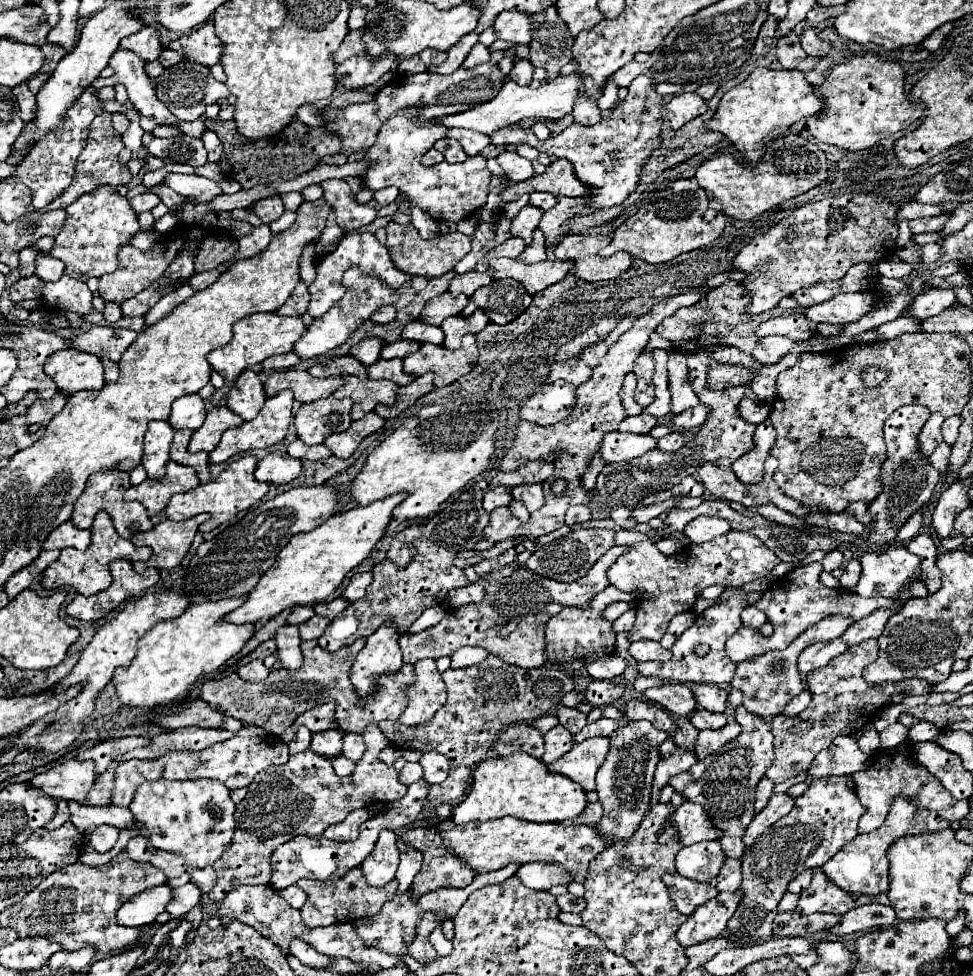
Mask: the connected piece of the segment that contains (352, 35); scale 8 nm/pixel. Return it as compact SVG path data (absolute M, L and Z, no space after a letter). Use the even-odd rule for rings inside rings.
M356 29L356 31L350 31L344 39L344 43L338 47L338 51L332 55L336 63L342 63L346 59L350 59L352 55L356 53L362 53L366 47L364 47L364 41L362 41L362 35L364 35L364 29Z

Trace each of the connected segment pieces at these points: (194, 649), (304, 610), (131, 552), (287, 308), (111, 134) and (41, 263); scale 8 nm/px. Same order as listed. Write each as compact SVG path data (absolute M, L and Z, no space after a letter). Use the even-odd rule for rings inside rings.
M240 595L240 599L220 599L216 603L190 605L180 617L176 617L172 621L160 621L152 629L148 629L138 641L138 653L134 657L134 663L130 667L120 667L112 677L112 683L118 691L118 699L126 705L148 707L148 709L154 709L158 705L170 705L172 701L182 697L198 677L216 671L230 657L240 653L242 647L254 637L256 627L254 625L234 625L234 623L226 621L224 615L232 613L244 601L246 601L246 595Z
M304 605L304 607L294 607L292 609L292 613L288 615L288 623L296 623L296 625L300 625L300 623L304 623L304 621L308 621L310 617L314 617L316 613L312 611L312 607L310 605Z
M100 511L92 523L92 543L86 551L78 551L78 549L64 549L58 557L58 561L54 561L46 571L44 571L44 577L42 577L42 587L44 589L58 589L58 587L74 587L80 595L94 595L98 591L104 591L110 583L112 583L112 575L110 575L110 569L108 565L116 559L126 559L130 563L134 561L146 561L150 557L150 551L136 551L136 547L128 541L128 539L122 539L114 525L112 525L112 519L106 515L106 511Z
M300 281L300 283L296 285L296 289L294 289L292 299L288 299L288 301L278 309L278 313L280 313L280 315L304 315L306 309L308 309L308 299L310 299L308 287Z
M102 113L98 115L92 125L90 125L90 135L88 135L88 143L94 143L94 147L84 147L78 161L76 161L76 173L74 173L74 181L72 185L50 205L43 208L43 212L48 212L57 209L66 209L70 203L74 203L80 195L94 191L100 185L110 185L110 187L118 187L118 185L128 185L132 175L128 171L128 167L122 167L118 160L120 150L124 148L121 141L121 135L118 135L112 127L112 115L110 113Z
M40 255L36 259L36 275L44 281L56 281L64 275L64 263L52 255Z

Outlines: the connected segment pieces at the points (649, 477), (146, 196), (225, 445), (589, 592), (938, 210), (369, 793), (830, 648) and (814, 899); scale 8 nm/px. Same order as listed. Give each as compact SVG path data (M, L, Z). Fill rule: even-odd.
M690 353L688 355L688 367L690 367L690 377L692 377L692 387L696 391L701 403L708 405L710 413L708 419L702 423L700 431L684 445L680 447L676 453L664 453L660 449L652 449L642 457L636 457L632 461L624 461L624 463L610 463L606 465L600 475L598 475L598 483L596 483L596 499L600 503L606 503L608 507L612 505L622 505L622 507L636 507L636 503L640 503L646 495L652 493L660 493L666 491L670 487L674 487L682 477L688 475L696 475L696 471L700 469L702 463L716 463L716 467L720 469L728 469L738 457L742 457L744 453L750 451L752 443L752 433L756 429L756 425L744 421L738 413L738 405L745 395L745 387L730 387L726 391L710 391L704 389L708 367L706 364L707 356L700 353Z
M152 191L142 193L142 195L136 195L134 199L130 199L130 205L132 205L132 209L134 209L136 213L140 213L140 211L152 211L158 203L160 203L160 199L158 199L158 195L152 193Z
M288 389L280 391L276 397L268 397L266 405L256 415L256 419L246 421L240 427L232 427L232 429L222 433L218 447L210 453L210 463L224 463L238 453L244 453L244 451L250 451L250 449L266 449L266 447L280 443L286 437L286 431L288 431L288 425L290 425L290 419L292 419L292 403L294 403L292 391L288 391Z
M612 547L608 553L604 553L596 565L578 581L572 583L560 583L554 579L544 579L542 575L536 575L534 571L528 571L524 565L516 563L516 549L508 549L504 555L494 559L480 561L474 569L478 577L484 581L484 601L482 603L466 603L462 607L456 607L448 611L442 621L418 635L402 635L400 637L400 649L404 655L404 663L418 663L420 659L438 659L444 655L452 655L456 649L472 645L472 647L484 647L490 655L496 655L504 659L510 665L524 667L524 669L536 669L546 665L544 659L544 629L550 617L560 613L564 607L588 607L590 599L604 591L608 587L606 571L612 567L614 559L624 555L628 547ZM512 567L514 573L510 577L488 581L488 573Z
M913 201L896 213L896 223L940 214L948 214L948 211L941 205L928 205Z
M370 723L362 731L362 737L366 751L362 759L356 761L356 767L348 777L338 777L330 759L316 755L312 749L296 753L288 759L288 763L268 767L254 777L248 785L246 797L236 805L234 817L238 827L232 845L214 865L218 881L208 893L210 901L220 903L228 891L240 885L268 885L272 851L296 835L322 837L330 825L344 821L350 811L370 807L372 803L398 801L406 795L408 787L398 781L398 771L378 759L378 753L390 745L380 727Z
M840 637L838 639L832 639L828 643L814 643L810 647L806 647L802 653L800 653L800 659L798 659L798 669L800 673L810 673L812 669L818 669L818 667L824 667L832 657L836 655L842 655L844 651L848 651L848 643L844 643Z
M822 867L816 869L816 875L812 877L812 883L806 891L802 891L800 901L798 901L798 911L804 915L810 913L834 913L834 915L844 915L850 909L856 909L866 903L884 903L892 905L888 895L874 895L868 899L868 895L848 895L846 891L840 891L828 877L824 877Z

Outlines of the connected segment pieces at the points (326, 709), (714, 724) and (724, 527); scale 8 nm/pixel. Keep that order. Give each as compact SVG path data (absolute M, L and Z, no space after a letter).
M326 703L326 705L320 705L320 707L314 707L306 713L300 715L300 719L296 719L296 723L282 735L282 739L286 743L290 743L288 739L294 737L294 731L298 725L304 725L308 727L312 733L318 733L322 729L334 729L336 727L336 719L334 719L334 711L336 711L336 703Z
M696 709L692 715L690 715L690 723L702 731L702 729L720 729L724 727L728 721L724 717L724 713L710 713L710 711L704 711L704 709Z
M696 517L694 521L690 521L686 525L684 535L692 543L704 543L704 541L720 537L720 535L724 535L728 531L730 531L730 523L726 519L720 519L720 517Z

